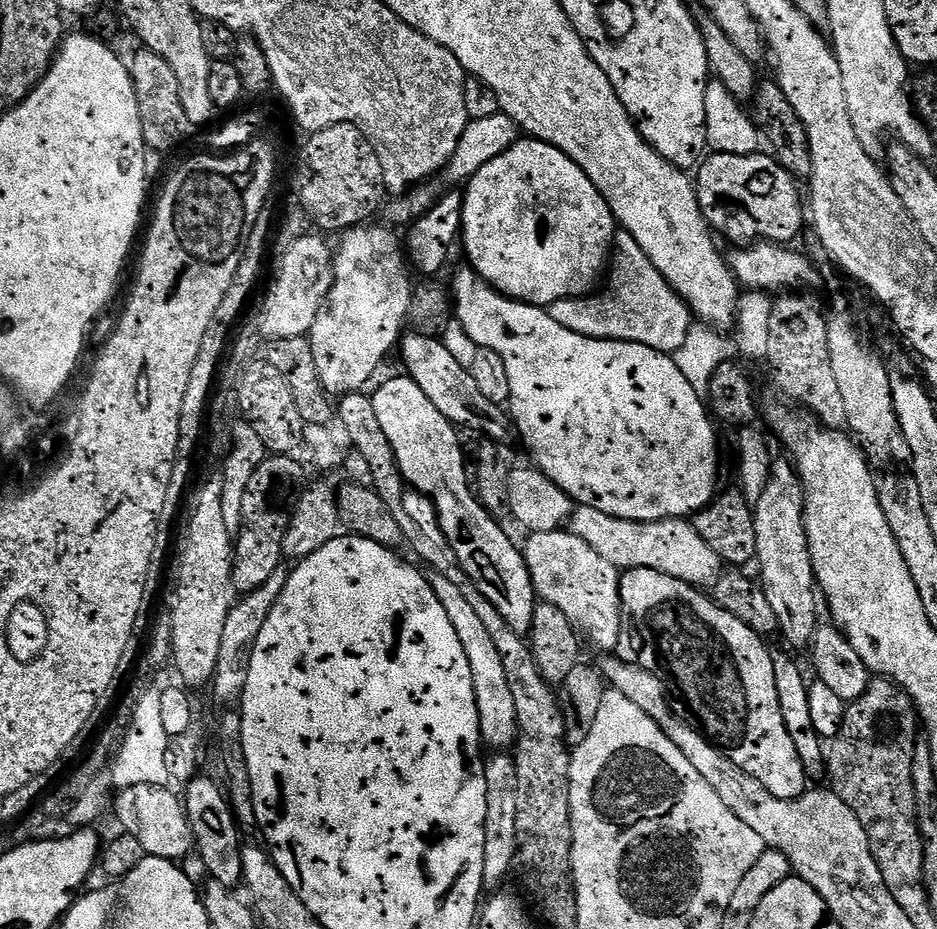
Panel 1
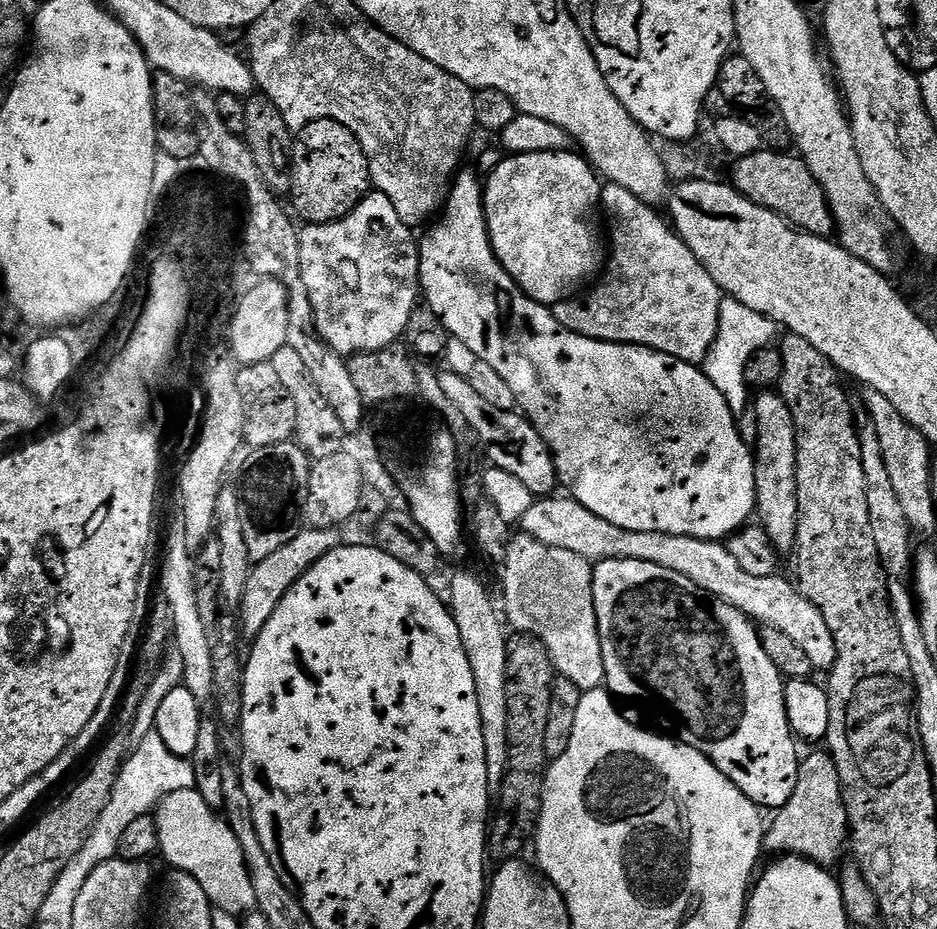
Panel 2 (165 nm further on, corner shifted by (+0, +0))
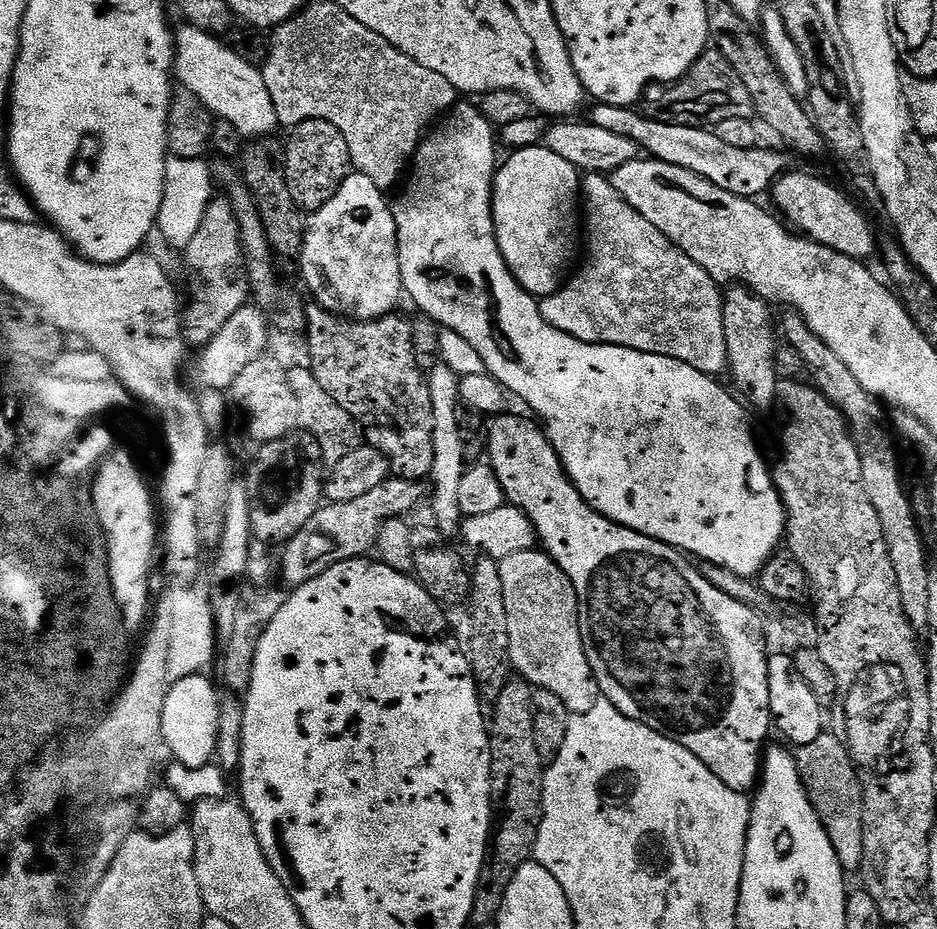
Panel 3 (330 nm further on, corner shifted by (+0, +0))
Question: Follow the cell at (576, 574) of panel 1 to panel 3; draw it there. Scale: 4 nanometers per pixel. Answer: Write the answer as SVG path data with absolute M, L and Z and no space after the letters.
M543 550L510 554L510 558L499 561L502 591L506 604L507 629L509 630L508 659L521 677L533 688L545 688L550 694L558 694L569 713L581 716L601 699L600 687L596 685L594 670L586 658L580 633L580 607L578 594L568 577Z

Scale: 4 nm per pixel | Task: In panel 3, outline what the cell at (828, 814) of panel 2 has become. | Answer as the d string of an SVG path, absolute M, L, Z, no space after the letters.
M825 734L814 738L814 742L796 748L794 755L802 786L828 832L830 842L838 854L838 862L843 866L845 873L852 874L861 871L864 862L864 788L860 785L860 776L856 773L856 766L852 762L852 755L848 752L847 743L839 735L837 736Z

